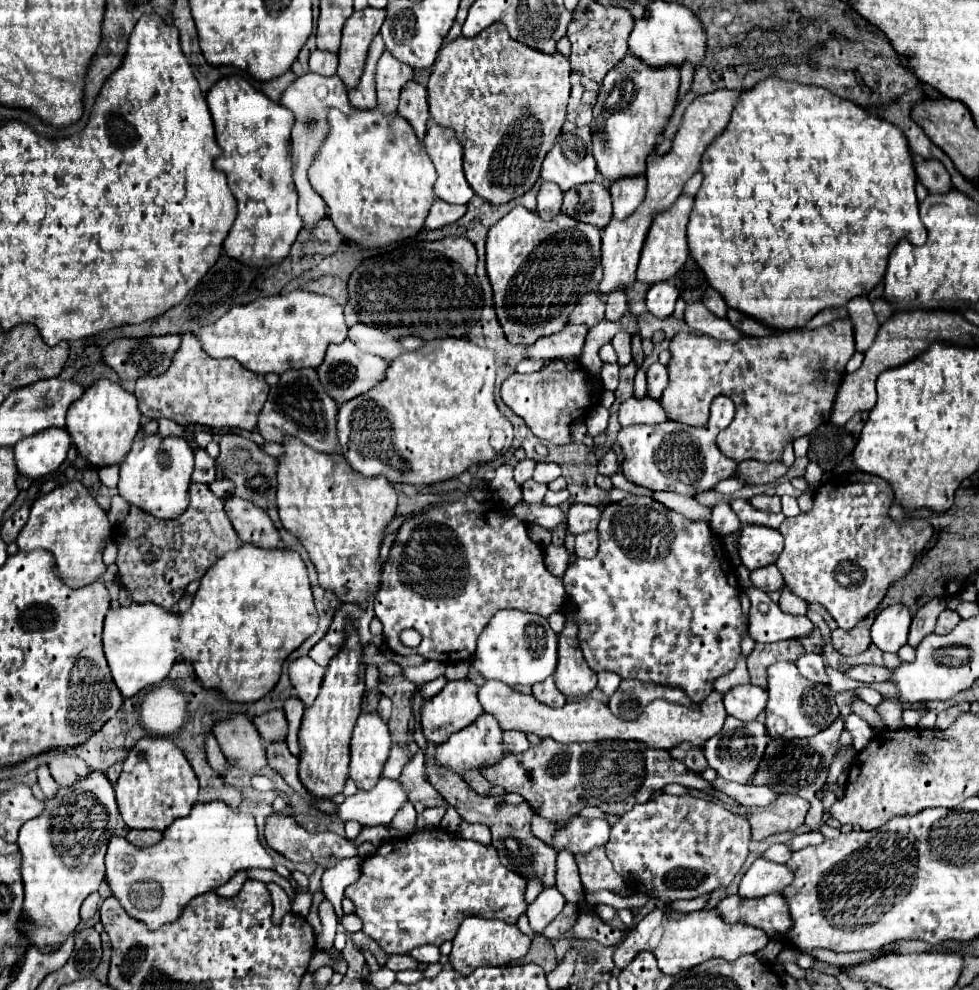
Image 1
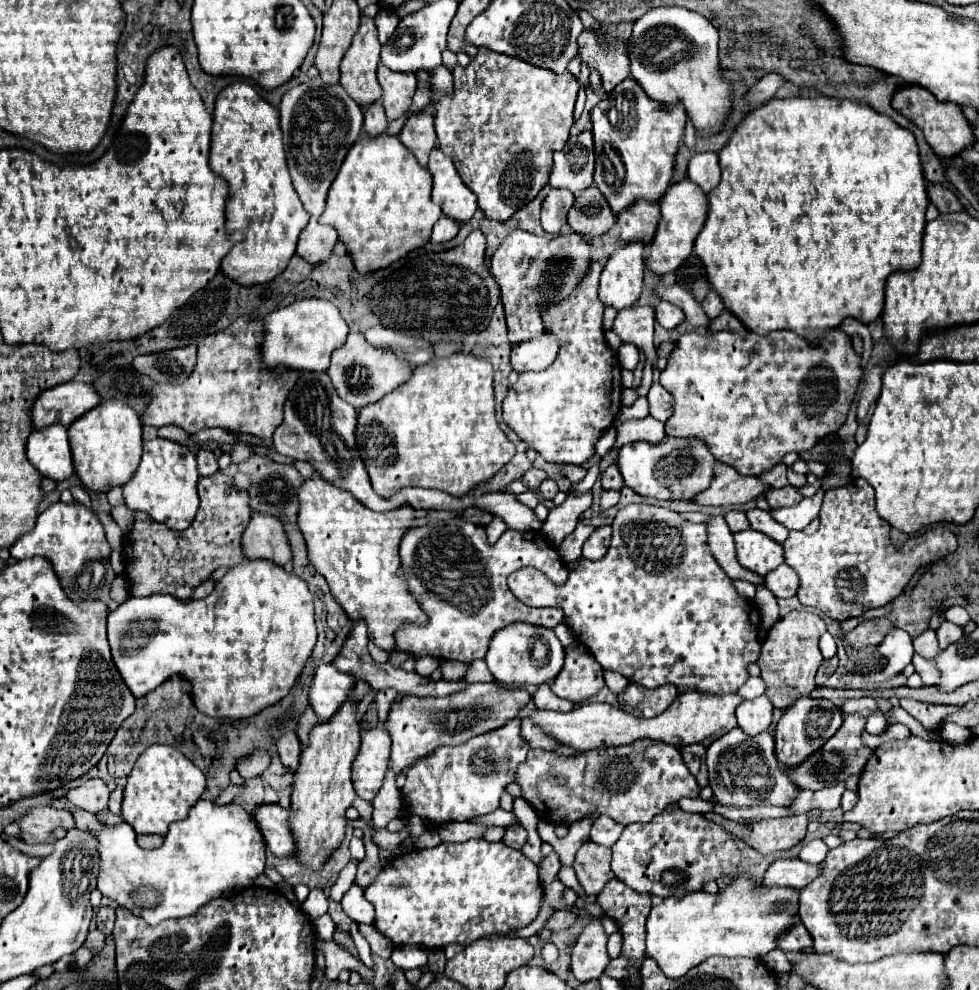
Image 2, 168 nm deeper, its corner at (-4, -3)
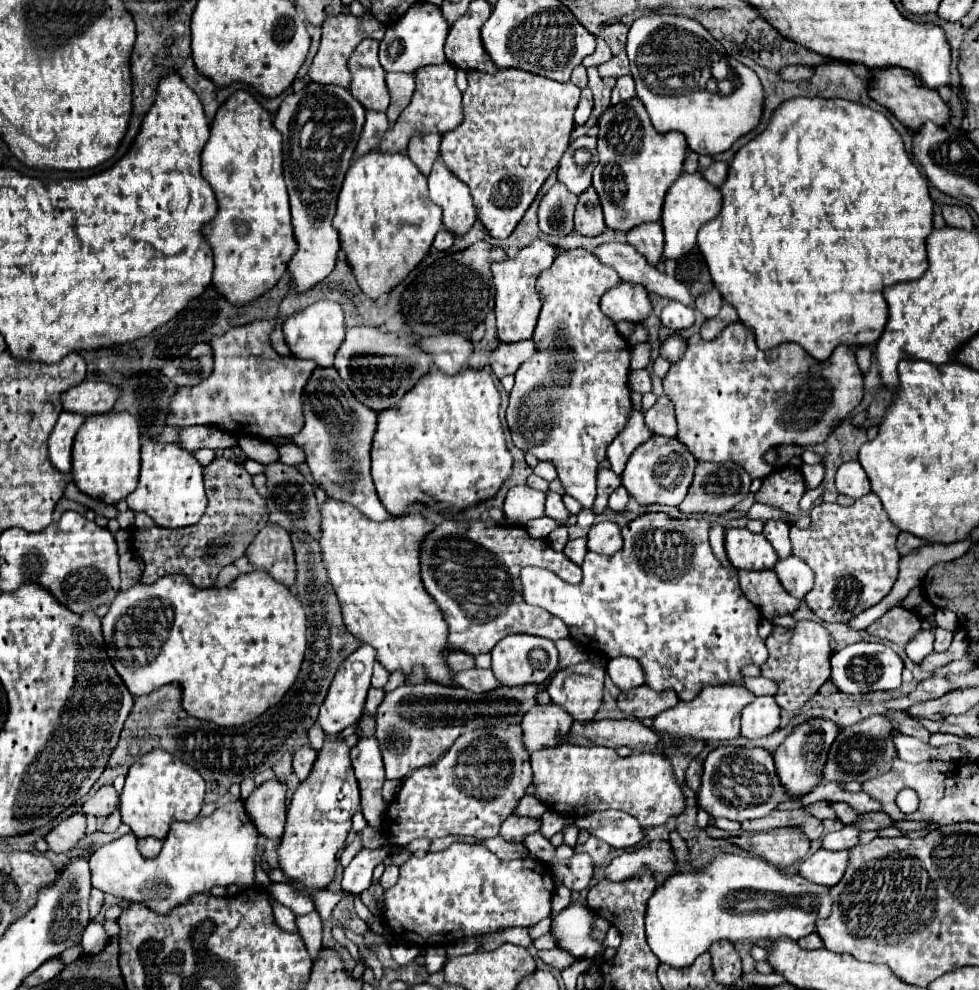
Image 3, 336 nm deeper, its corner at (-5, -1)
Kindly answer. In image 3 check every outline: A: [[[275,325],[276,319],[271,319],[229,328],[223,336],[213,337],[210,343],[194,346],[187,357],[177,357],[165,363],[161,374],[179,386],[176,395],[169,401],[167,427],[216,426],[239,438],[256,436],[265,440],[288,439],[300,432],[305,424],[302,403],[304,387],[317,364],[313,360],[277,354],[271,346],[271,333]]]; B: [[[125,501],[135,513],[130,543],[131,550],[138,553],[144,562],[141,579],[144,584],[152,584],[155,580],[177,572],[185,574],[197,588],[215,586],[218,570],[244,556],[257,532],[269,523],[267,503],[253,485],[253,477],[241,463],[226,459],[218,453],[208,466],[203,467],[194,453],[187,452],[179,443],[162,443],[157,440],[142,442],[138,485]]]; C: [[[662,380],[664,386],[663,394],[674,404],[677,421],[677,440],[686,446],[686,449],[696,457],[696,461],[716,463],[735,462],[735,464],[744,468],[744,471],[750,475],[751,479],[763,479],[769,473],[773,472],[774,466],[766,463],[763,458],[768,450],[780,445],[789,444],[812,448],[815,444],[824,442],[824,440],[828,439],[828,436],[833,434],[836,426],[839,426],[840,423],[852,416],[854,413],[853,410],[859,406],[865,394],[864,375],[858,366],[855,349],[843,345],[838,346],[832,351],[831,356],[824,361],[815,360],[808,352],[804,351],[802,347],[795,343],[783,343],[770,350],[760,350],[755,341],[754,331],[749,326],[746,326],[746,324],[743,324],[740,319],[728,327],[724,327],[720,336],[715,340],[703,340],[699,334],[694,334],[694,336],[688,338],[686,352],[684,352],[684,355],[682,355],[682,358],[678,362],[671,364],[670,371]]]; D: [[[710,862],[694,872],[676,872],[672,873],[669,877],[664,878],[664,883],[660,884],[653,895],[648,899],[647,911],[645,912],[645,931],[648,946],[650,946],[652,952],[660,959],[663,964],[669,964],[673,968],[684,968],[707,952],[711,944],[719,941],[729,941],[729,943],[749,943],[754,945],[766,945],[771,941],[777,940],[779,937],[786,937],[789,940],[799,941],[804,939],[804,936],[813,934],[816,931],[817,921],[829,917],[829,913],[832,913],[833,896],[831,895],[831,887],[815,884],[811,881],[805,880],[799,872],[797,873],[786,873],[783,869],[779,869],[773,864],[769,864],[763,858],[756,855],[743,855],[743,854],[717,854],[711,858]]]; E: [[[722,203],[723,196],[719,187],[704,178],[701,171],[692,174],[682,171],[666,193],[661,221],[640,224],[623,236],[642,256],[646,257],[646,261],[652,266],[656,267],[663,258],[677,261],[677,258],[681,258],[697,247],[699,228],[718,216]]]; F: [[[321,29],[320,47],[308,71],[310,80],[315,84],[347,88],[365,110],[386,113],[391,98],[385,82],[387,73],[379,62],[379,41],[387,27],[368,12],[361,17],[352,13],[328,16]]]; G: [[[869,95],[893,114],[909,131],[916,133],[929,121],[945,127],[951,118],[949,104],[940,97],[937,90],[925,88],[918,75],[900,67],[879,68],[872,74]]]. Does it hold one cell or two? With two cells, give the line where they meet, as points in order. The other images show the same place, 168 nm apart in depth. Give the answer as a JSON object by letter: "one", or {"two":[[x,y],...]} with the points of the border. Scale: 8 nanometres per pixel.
{"A":{"two":[[209,343],[212,349],[211,374],[197,384],[179,387]]},"B":{"two":[[203,467],[206,507],[195,523],[184,527],[162,527],[144,512],[135,513]]},"C":"one","D":"one","E":{"two":[[661,221],[664,235],[663,257]]},"F":{"two":[[379,40],[366,37],[349,55],[347,68],[352,76],[349,88]]},"G":"one"}

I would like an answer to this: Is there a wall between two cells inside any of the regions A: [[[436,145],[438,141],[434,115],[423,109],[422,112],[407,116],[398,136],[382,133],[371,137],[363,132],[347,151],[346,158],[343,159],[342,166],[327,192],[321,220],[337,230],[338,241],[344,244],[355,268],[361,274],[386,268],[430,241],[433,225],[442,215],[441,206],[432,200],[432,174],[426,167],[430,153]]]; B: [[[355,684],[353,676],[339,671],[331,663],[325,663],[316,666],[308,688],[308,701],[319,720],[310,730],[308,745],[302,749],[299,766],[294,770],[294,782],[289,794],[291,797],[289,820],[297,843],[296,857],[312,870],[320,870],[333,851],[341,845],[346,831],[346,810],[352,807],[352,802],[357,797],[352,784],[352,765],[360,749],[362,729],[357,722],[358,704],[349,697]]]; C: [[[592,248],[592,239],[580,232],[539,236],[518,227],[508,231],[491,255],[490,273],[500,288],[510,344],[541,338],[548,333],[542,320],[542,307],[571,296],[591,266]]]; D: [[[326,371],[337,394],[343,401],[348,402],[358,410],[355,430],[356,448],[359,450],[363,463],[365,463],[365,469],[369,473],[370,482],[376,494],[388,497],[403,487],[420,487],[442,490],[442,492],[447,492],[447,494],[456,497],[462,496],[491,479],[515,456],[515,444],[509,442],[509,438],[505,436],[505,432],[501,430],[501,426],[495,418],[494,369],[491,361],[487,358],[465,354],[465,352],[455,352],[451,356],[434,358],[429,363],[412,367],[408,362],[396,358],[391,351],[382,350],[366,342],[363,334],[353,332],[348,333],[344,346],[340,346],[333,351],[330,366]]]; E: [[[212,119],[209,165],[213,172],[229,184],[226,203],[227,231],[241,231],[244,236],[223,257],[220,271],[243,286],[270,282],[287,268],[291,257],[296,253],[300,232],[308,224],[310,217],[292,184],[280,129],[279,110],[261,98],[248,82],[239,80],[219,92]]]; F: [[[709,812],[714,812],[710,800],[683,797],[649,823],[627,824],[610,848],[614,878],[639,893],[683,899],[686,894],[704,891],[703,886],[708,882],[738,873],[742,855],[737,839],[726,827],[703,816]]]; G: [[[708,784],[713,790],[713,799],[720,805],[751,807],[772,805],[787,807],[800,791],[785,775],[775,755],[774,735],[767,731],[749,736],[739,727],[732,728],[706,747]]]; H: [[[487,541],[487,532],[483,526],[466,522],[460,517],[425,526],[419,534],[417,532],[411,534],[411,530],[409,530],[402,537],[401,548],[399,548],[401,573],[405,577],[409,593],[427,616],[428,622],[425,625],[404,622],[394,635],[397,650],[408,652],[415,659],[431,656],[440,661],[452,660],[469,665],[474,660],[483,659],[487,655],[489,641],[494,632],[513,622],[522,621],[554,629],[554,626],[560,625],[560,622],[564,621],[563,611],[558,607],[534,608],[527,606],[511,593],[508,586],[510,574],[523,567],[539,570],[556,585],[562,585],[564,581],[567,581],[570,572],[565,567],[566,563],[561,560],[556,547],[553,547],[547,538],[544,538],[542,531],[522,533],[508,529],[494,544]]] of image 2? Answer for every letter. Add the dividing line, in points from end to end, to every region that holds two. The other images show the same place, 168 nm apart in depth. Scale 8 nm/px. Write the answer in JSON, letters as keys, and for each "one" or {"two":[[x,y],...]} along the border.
{"A":{"two":[[398,134],[400,141],[417,161],[425,167]]},"B":{"two":[[348,697],[328,719],[319,720]]},"C":"one","D":{"two":[[413,367],[405,382],[380,399],[364,405],[358,410]]},"E":"one","F":{"two":[[675,804],[686,811],[702,814]]},"G":"one","H":"one"}

